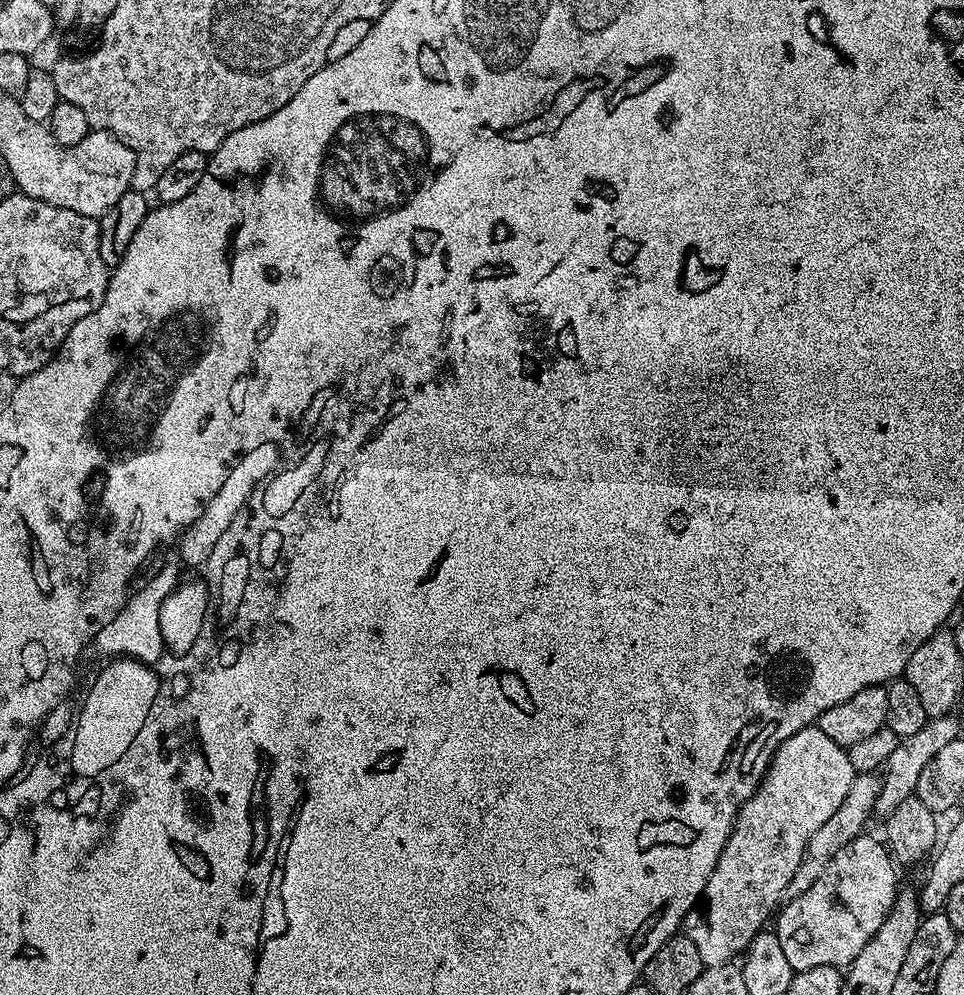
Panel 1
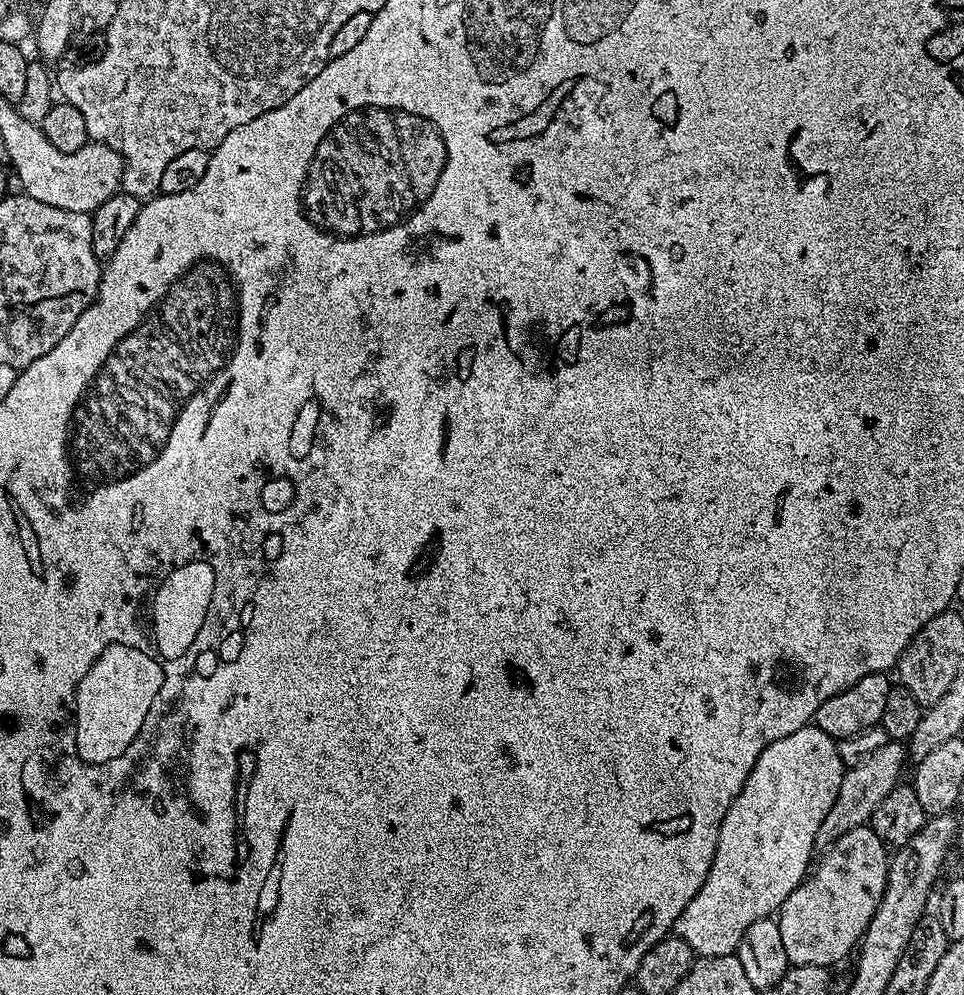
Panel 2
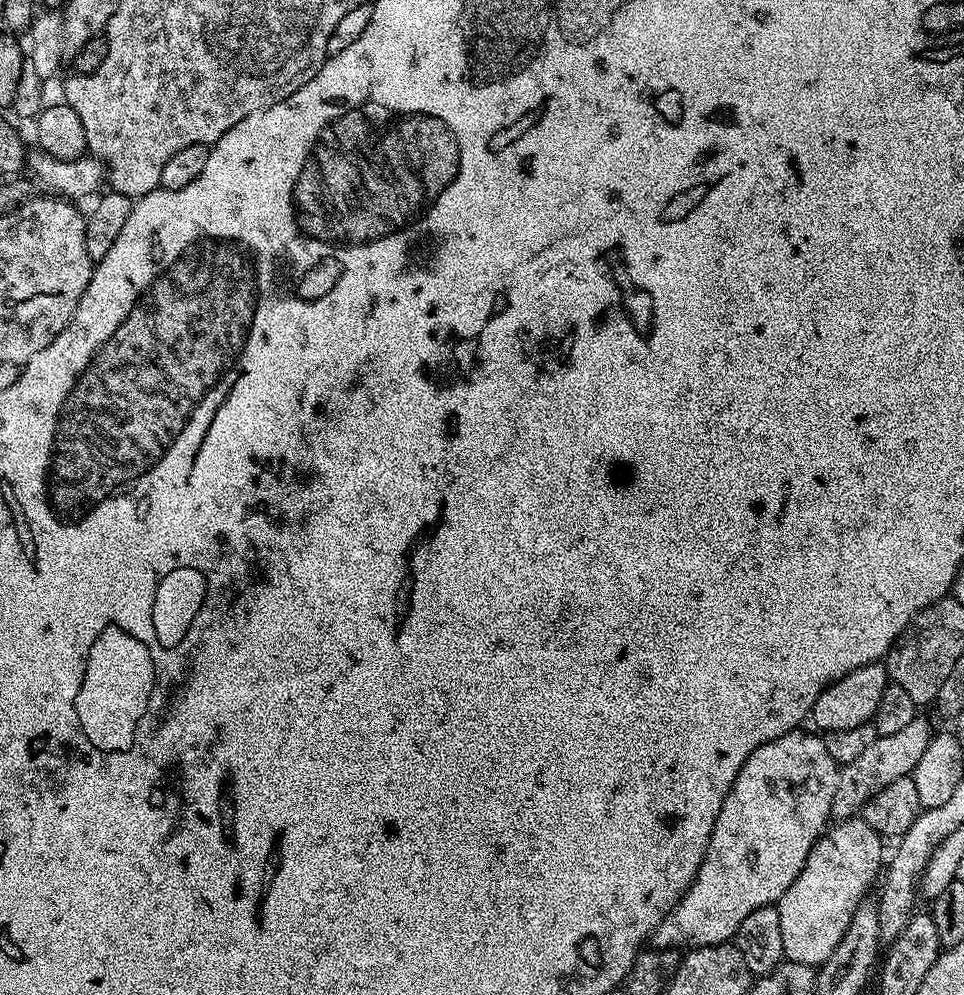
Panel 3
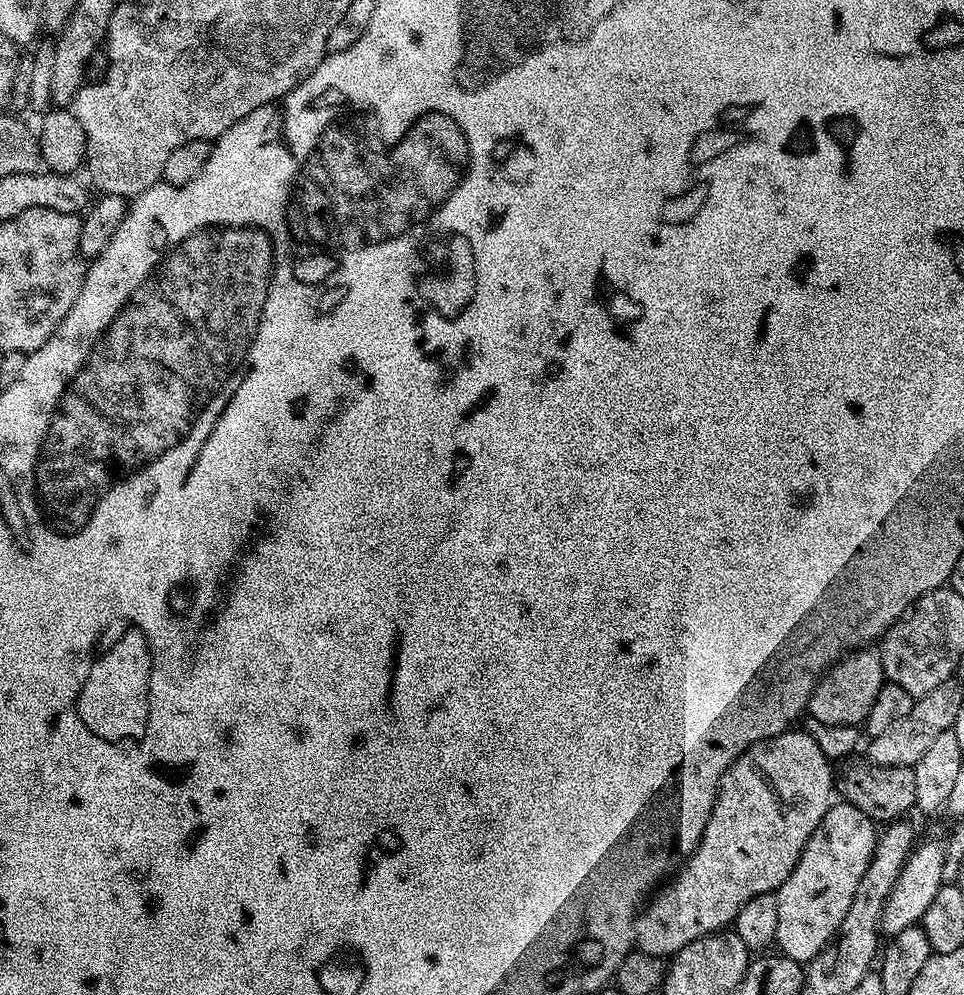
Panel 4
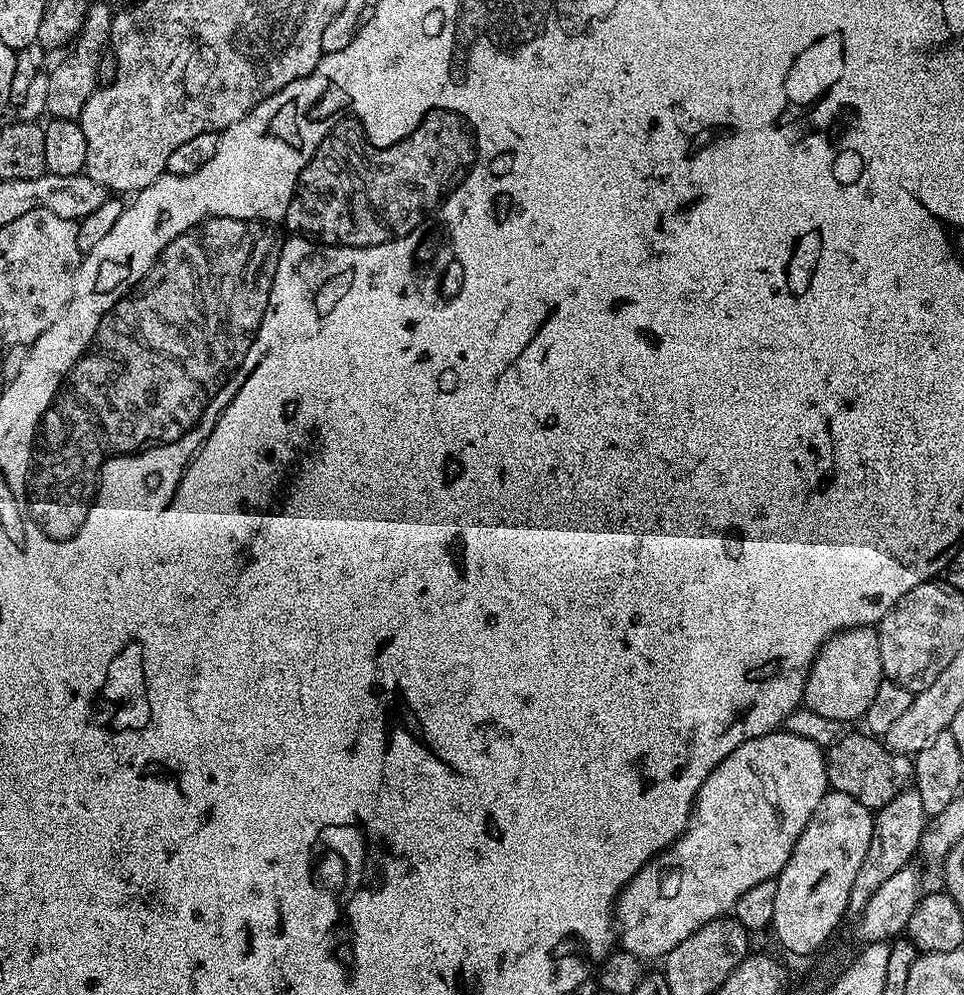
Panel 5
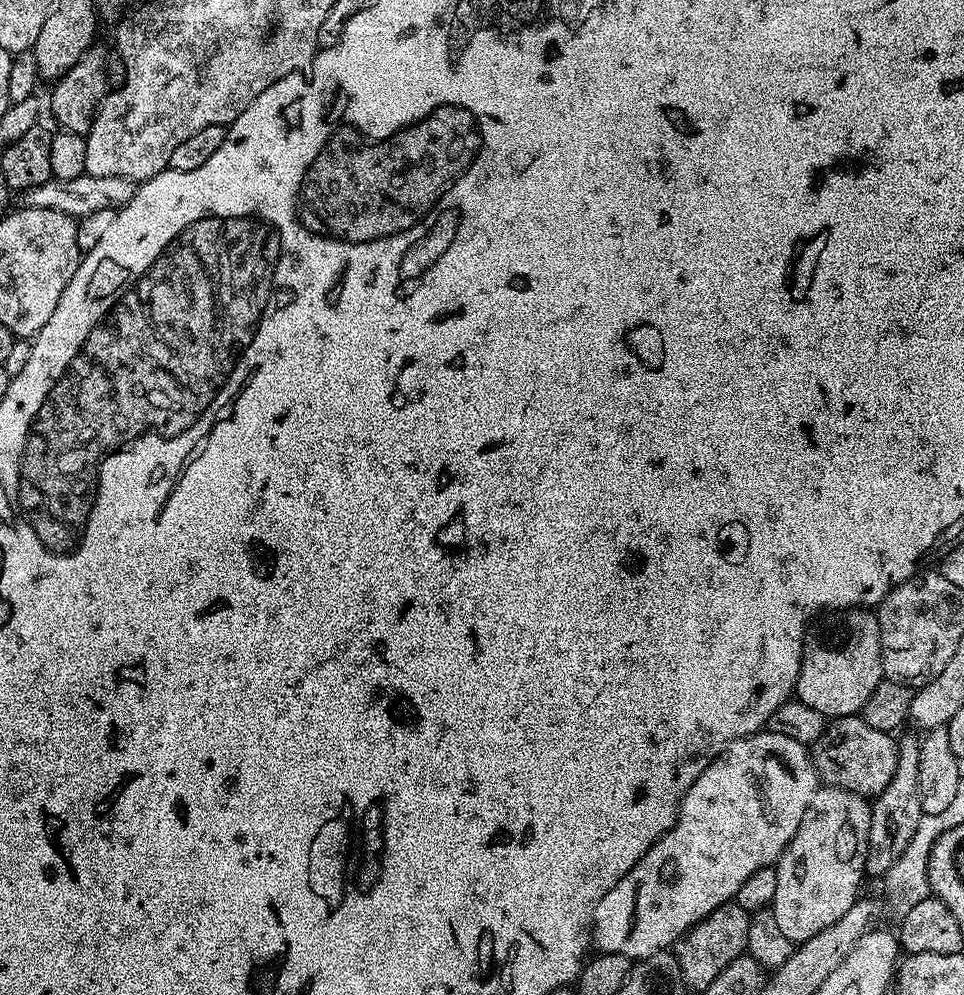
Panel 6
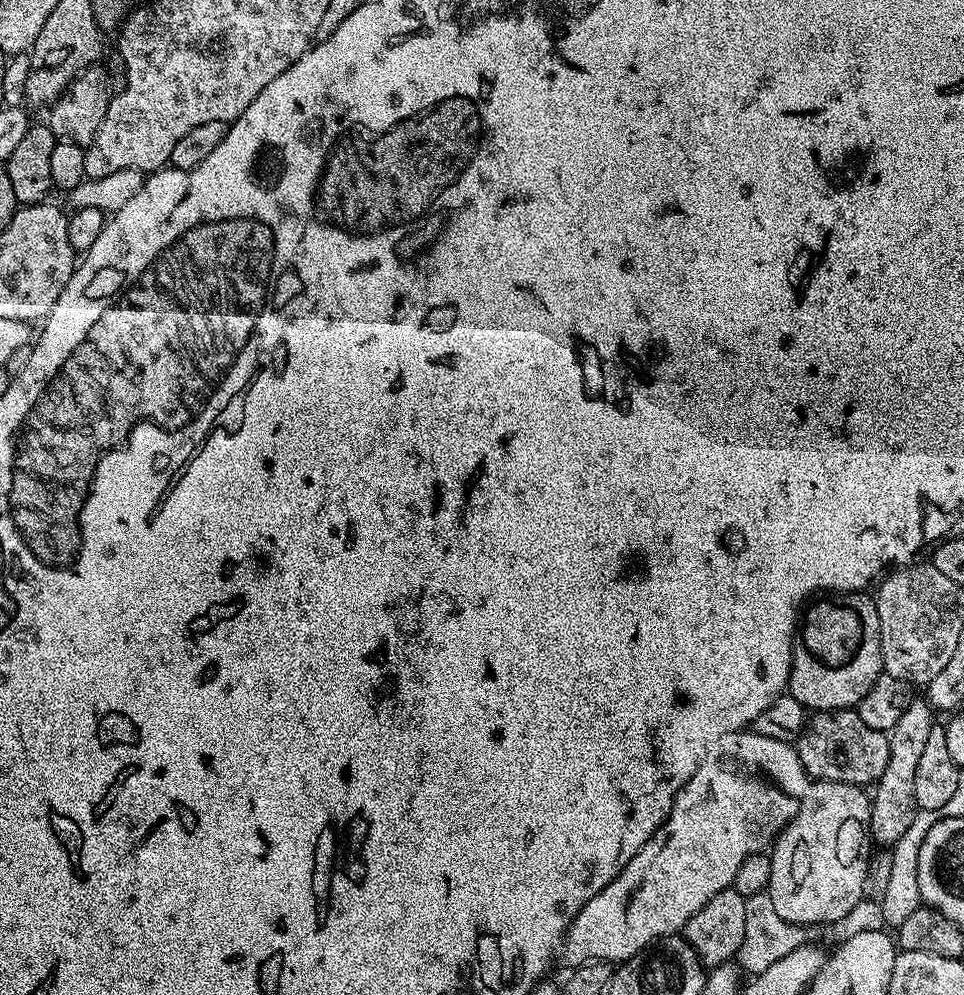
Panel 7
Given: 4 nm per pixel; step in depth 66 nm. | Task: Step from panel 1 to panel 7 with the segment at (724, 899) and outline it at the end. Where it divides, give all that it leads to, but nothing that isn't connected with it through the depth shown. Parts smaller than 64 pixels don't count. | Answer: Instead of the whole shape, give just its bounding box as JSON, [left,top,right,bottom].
[562,730,810,966]

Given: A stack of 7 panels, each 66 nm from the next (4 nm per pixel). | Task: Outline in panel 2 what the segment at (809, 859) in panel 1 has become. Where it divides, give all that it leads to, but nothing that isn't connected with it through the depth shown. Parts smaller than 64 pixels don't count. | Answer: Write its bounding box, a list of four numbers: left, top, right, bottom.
[816,742,906,849]

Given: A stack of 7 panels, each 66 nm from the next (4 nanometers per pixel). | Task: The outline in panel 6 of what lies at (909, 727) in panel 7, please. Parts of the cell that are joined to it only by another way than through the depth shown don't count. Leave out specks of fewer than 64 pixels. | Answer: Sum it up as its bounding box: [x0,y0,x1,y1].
[864,736,924,878]

